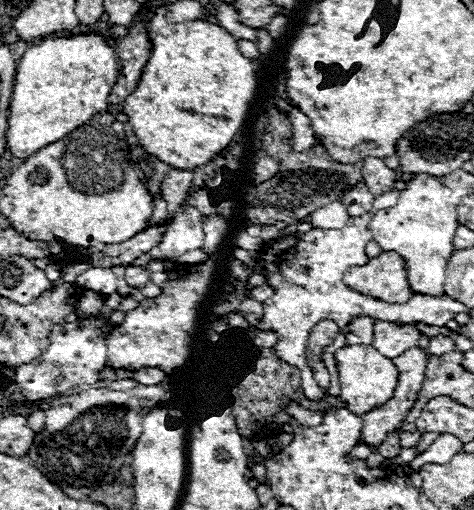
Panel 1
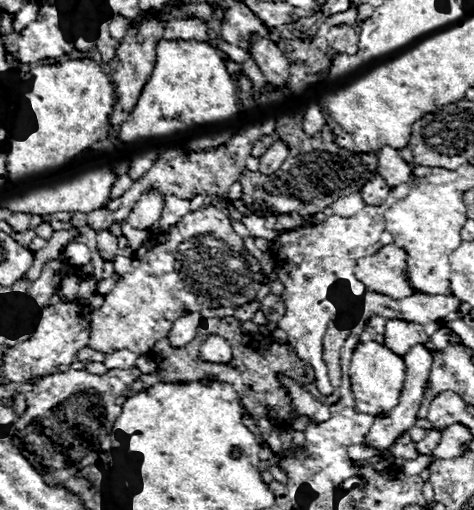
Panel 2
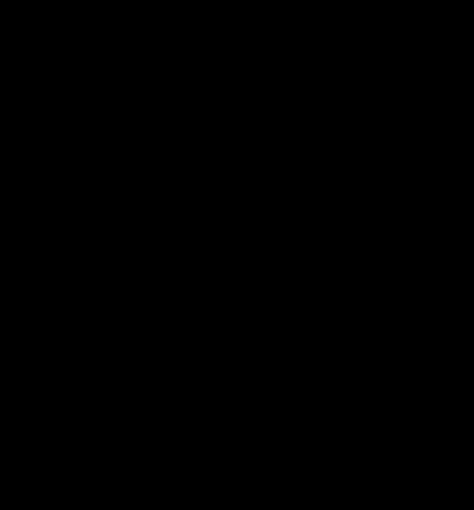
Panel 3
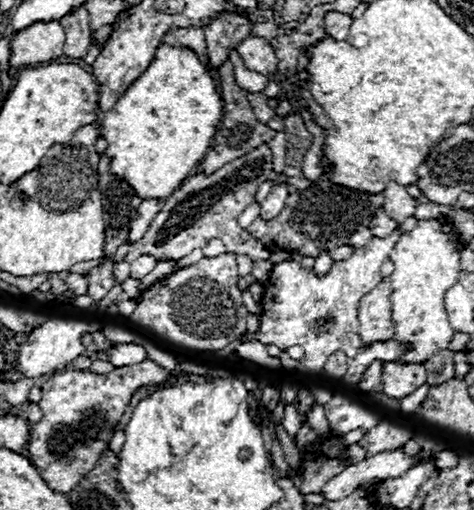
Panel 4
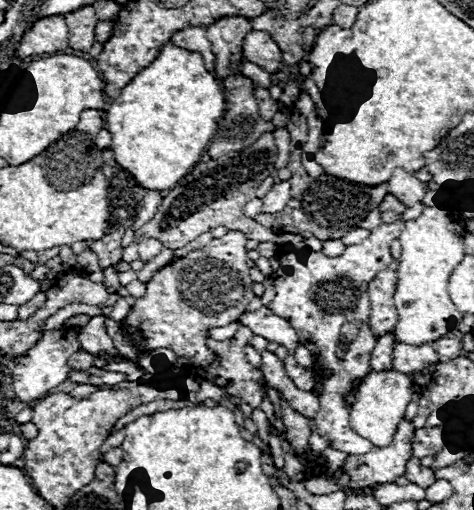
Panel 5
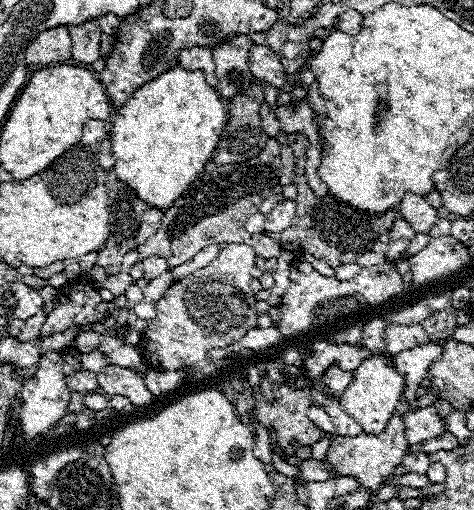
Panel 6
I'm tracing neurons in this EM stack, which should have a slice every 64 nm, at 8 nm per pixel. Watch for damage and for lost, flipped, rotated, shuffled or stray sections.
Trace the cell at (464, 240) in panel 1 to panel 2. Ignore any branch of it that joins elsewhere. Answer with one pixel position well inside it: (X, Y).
(472, 231)

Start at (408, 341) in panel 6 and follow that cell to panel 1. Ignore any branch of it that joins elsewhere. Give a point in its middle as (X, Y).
(391, 340)

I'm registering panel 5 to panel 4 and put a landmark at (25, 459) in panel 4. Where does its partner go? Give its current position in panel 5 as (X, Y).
(21, 470)

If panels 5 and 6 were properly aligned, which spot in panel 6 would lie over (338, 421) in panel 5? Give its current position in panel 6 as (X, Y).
(331, 403)

